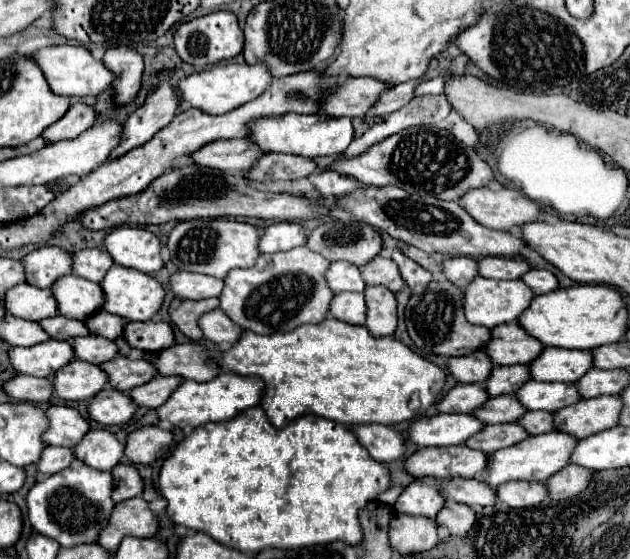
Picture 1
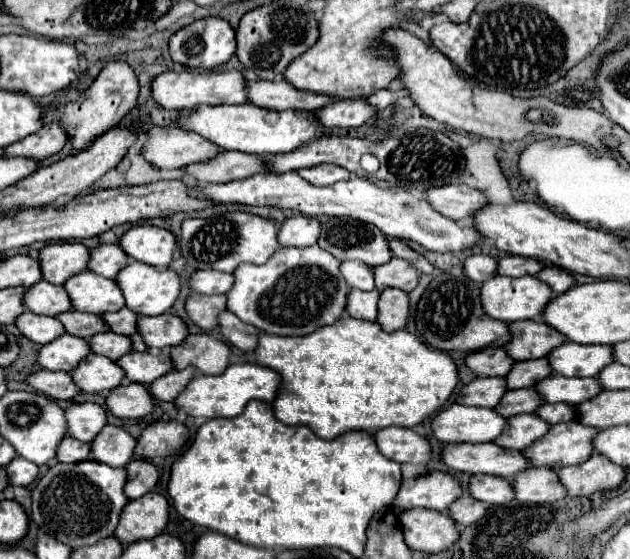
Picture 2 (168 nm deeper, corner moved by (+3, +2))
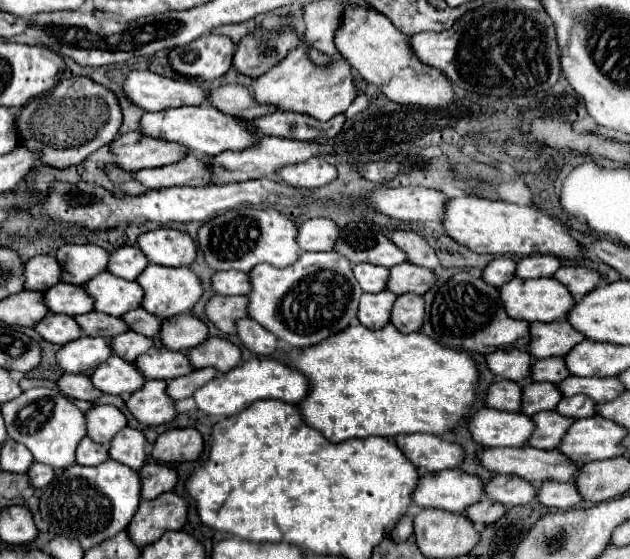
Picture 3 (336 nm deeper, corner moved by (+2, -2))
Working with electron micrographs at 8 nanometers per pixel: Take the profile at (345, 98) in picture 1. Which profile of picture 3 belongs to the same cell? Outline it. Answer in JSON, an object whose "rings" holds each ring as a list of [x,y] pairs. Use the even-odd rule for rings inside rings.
{"rings":[[[226,84],[212,90],[212,106],[218,106],[226,114],[248,120],[256,120],[260,116],[268,116],[280,110],[276,106],[258,104],[256,98],[252,96],[252,90],[242,84]],[[218,104],[234,104],[234,106],[218,106]]]}

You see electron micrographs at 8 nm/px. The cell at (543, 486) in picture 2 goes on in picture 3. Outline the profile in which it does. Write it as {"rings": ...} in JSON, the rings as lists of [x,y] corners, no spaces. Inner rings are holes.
{"rings":[[[546,480],[538,486],[536,498],[540,504],[544,504],[548,508],[562,508],[562,510],[572,508],[582,500],[576,490],[576,484],[572,480],[568,480],[568,482]]]}

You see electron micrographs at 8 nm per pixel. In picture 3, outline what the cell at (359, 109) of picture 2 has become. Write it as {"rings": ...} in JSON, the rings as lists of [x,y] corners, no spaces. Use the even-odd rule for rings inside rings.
{"rings":[[[276,112],[264,118],[252,120],[252,126],[258,130],[258,134],[266,136],[280,136],[280,138],[292,138],[292,140],[318,140],[318,138],[334,138],[346,122],[344,114],[336,114],[328,122],[320,122],[308,114],[300,112]]]}

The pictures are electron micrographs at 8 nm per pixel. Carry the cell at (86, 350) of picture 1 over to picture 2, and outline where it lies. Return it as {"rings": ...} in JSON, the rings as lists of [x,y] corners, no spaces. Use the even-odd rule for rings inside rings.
{"rings":[[[113,332],[95,334],[89,340],[89,344],[91,344],[91,352],[103,354],[111,360],[119,360],[123,354],[127,354],[131,350],[131,338],[121,336],[121,334],[113,334]]]}

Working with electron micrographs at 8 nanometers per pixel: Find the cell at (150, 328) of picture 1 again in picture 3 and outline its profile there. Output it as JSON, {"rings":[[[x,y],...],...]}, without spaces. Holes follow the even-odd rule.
{"rings":[[[180,314],[180,316],[166,318],[160,328],[162,344],[168,350],[178,350],[178,352],[186,352],[190,348],[172,348],[172,346],[196,346],[202,340],[206,340],[206,336],[208,336],[206,324],[194,318],[192,314]]]}

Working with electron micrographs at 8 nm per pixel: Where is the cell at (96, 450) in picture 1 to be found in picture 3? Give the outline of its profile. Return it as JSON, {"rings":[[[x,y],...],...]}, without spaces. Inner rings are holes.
{"rings":[[[122,428],[110,442],[108,446],[108,456],[132,470],[140,470],[144,464],[144,442],[146,438],[142,436],[140,430],[134,428]]]}

